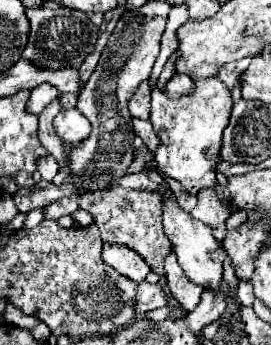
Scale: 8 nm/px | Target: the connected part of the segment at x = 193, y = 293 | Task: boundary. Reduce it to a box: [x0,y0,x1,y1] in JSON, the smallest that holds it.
[166,253,200,311]

